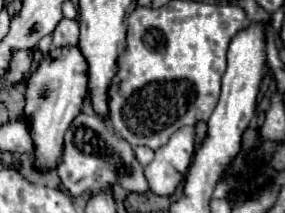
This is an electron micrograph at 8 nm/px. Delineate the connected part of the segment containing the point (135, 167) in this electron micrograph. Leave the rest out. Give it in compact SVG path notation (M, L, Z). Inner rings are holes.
M78 114L78 118L72 122L64 142L62 164L56 168L56 172L72 196L112 186L122 186L134 194L146 194L150 190L144 176L144 166L136 160L132 146L112 130L104 116L98 114Z

